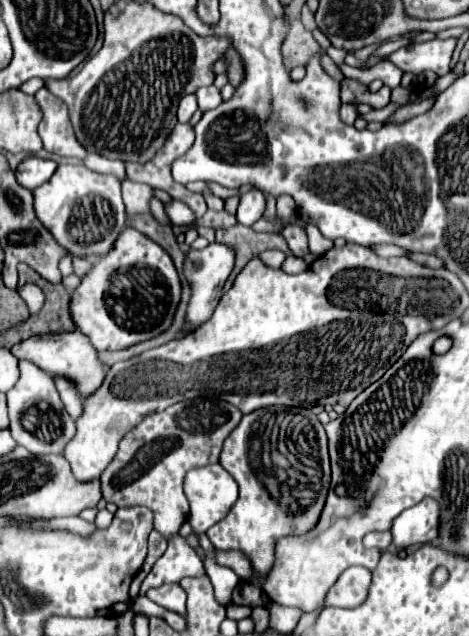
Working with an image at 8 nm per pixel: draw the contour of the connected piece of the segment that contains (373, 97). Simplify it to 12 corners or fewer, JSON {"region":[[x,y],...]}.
{"region":[[390,88],[370,94],[372,108],[384,108],[390,102]]}

